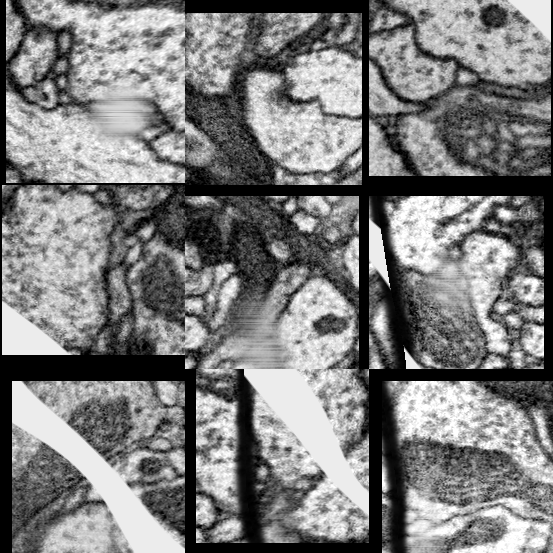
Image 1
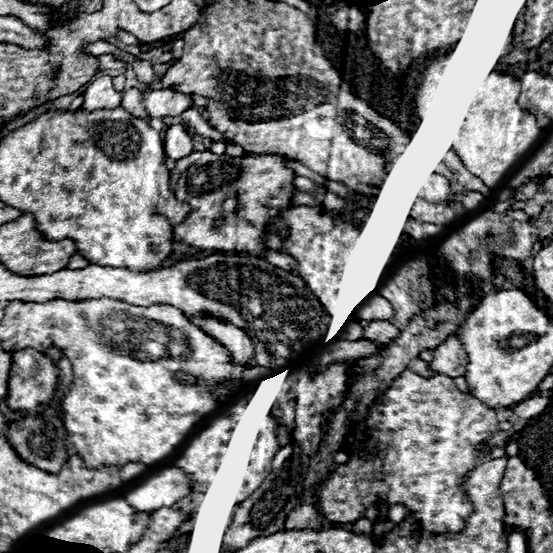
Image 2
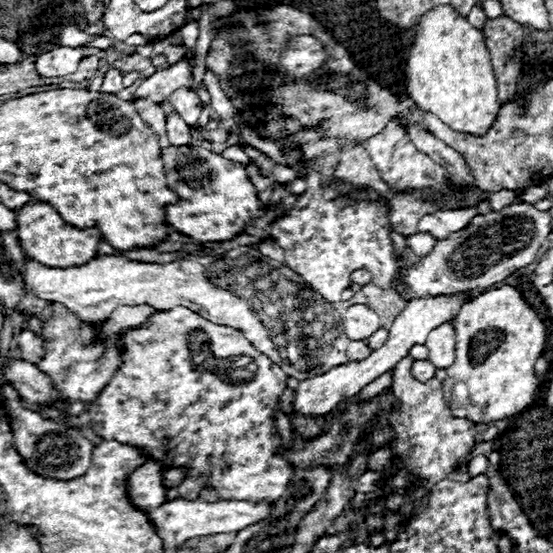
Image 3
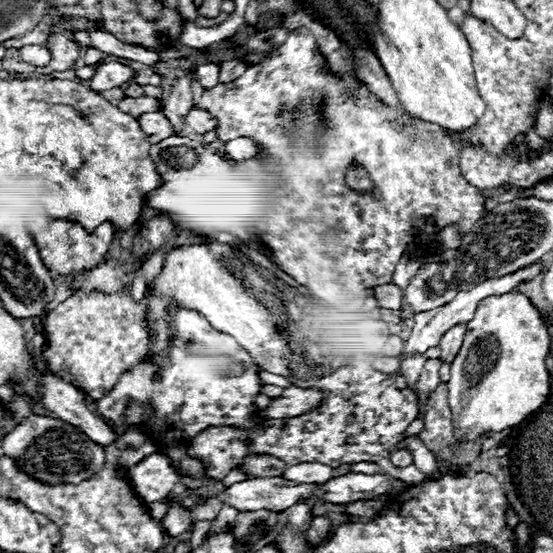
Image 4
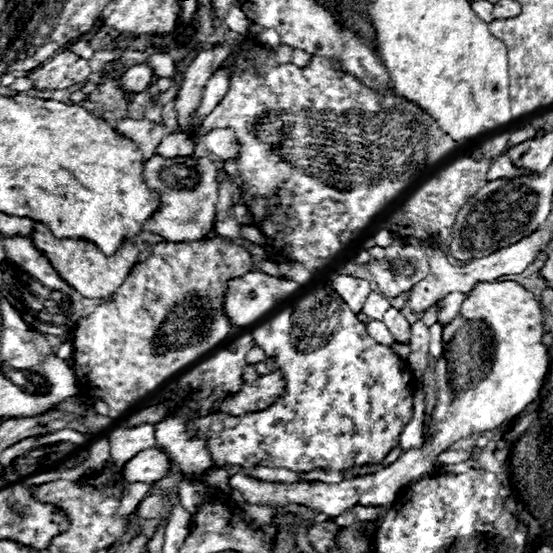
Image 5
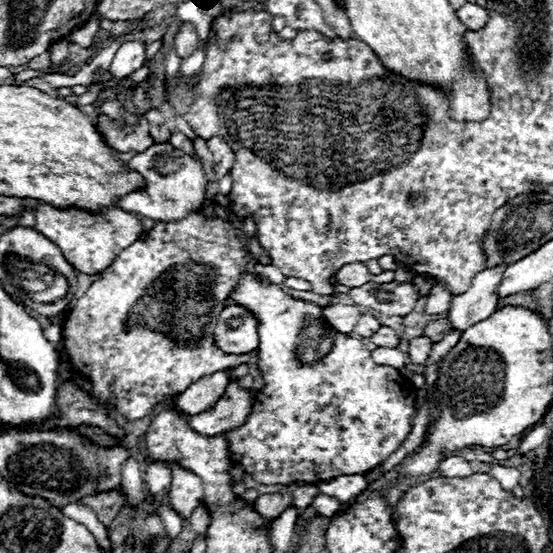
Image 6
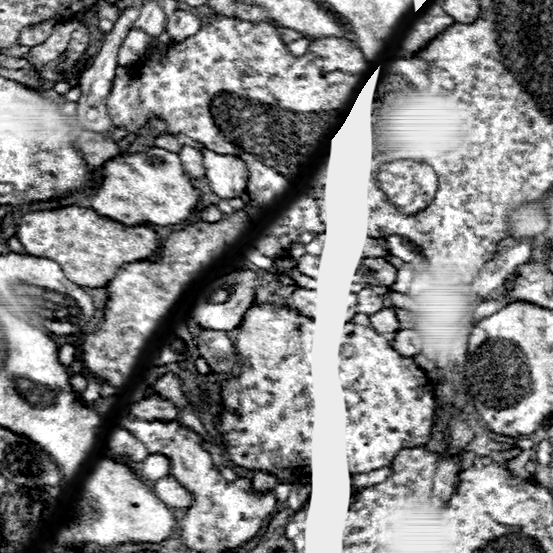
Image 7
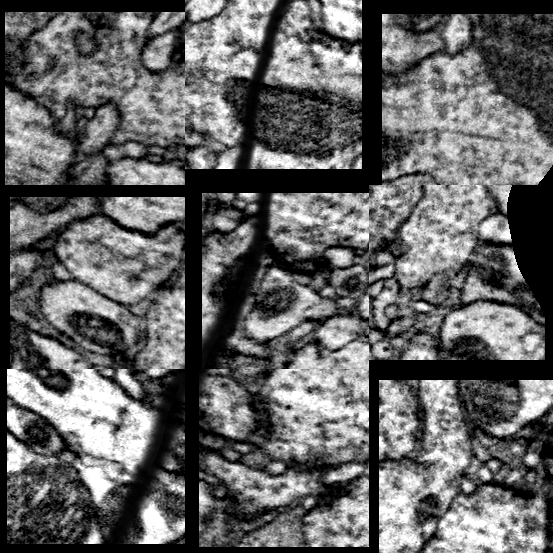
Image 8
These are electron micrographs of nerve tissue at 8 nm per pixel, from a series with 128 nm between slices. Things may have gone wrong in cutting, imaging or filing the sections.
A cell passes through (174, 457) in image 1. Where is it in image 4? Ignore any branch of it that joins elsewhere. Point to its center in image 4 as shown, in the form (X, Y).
(155, 125)

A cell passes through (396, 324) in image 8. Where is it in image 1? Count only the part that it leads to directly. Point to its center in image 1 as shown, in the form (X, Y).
(491, 363)

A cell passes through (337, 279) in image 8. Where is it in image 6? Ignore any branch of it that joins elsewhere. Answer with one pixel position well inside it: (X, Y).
(397, 299)

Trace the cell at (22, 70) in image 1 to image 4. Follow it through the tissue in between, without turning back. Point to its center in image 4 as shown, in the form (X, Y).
(89, 342)

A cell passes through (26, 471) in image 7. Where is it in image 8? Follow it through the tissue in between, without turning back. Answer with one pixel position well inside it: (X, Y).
(33, 430)

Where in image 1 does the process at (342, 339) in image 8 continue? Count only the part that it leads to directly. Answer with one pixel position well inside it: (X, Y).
(189, 333)

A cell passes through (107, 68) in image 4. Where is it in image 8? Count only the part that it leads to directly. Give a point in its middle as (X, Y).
(158, 55)

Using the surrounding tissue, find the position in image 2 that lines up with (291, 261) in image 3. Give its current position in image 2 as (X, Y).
(293, 260)

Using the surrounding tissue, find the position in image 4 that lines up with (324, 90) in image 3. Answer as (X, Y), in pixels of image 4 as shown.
(315, 84)

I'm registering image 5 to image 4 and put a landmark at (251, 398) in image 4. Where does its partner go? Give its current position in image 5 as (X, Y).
(250, 383)

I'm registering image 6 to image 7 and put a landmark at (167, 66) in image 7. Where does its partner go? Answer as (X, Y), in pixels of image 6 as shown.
(170, 63)

